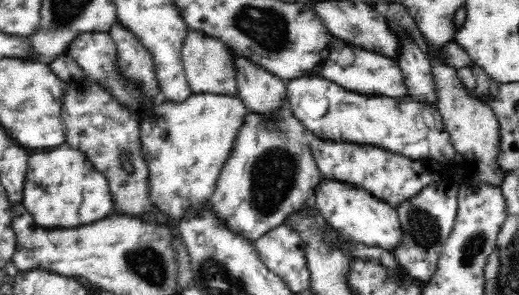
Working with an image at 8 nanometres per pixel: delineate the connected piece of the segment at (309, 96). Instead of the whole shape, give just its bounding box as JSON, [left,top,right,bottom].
[286,77,457,165]

